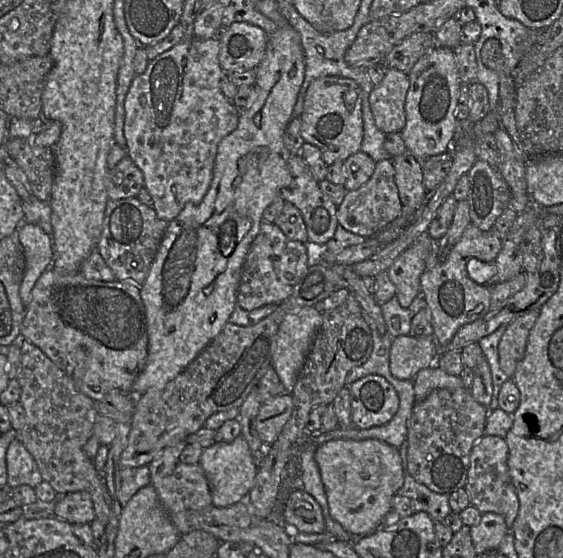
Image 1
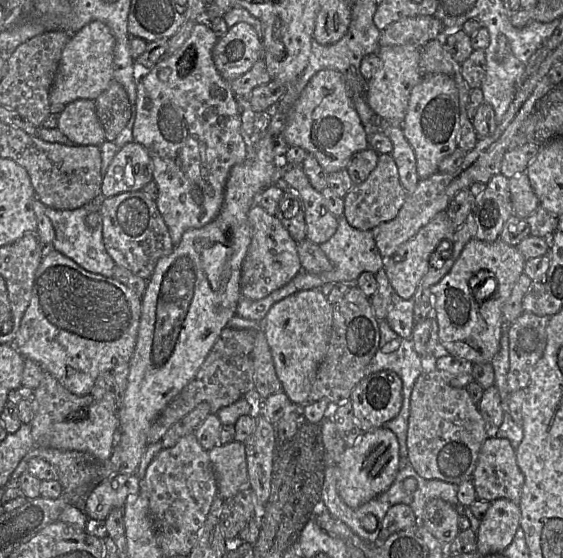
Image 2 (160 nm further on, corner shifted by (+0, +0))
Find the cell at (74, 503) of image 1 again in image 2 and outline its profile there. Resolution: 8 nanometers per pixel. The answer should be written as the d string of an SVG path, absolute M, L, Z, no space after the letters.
M114 474L100 481L83 500L83 511L90 520L103 522L113 508L123 508L129 496L141 491L136 474Z

